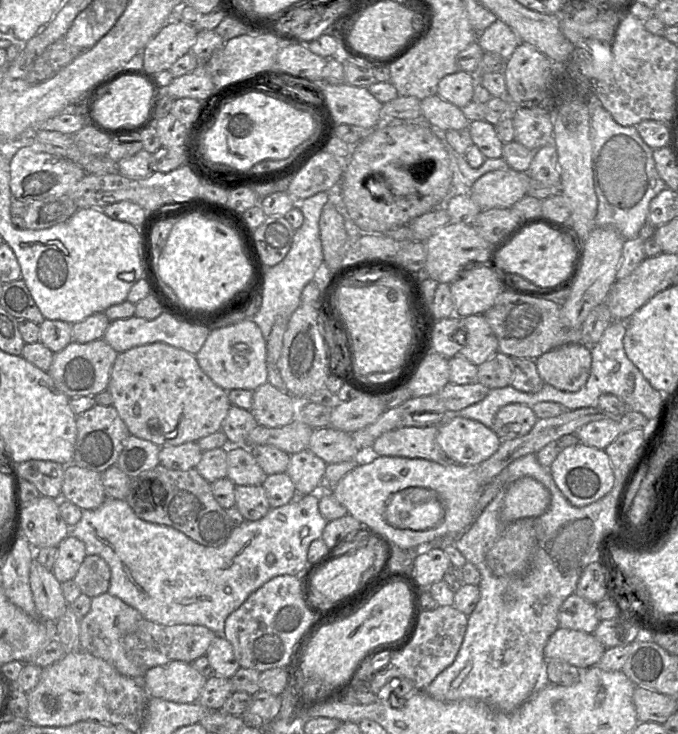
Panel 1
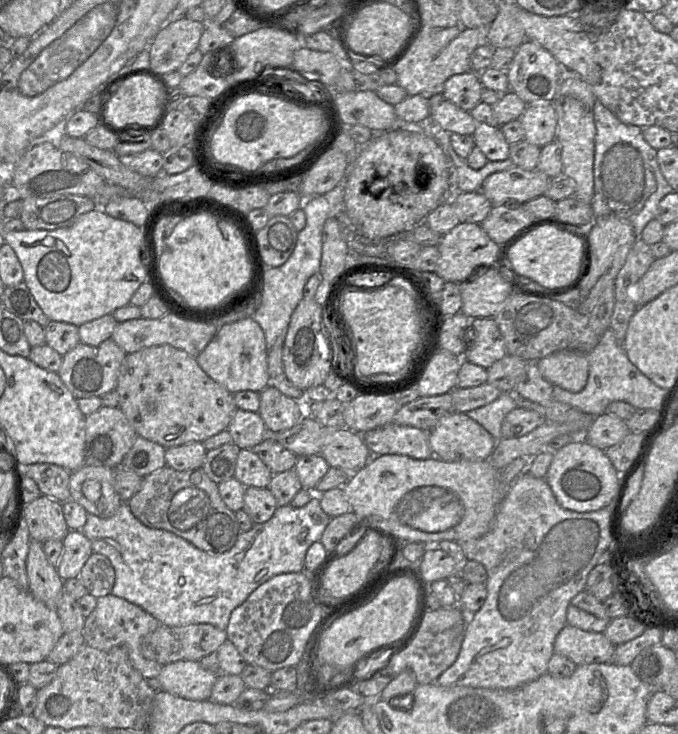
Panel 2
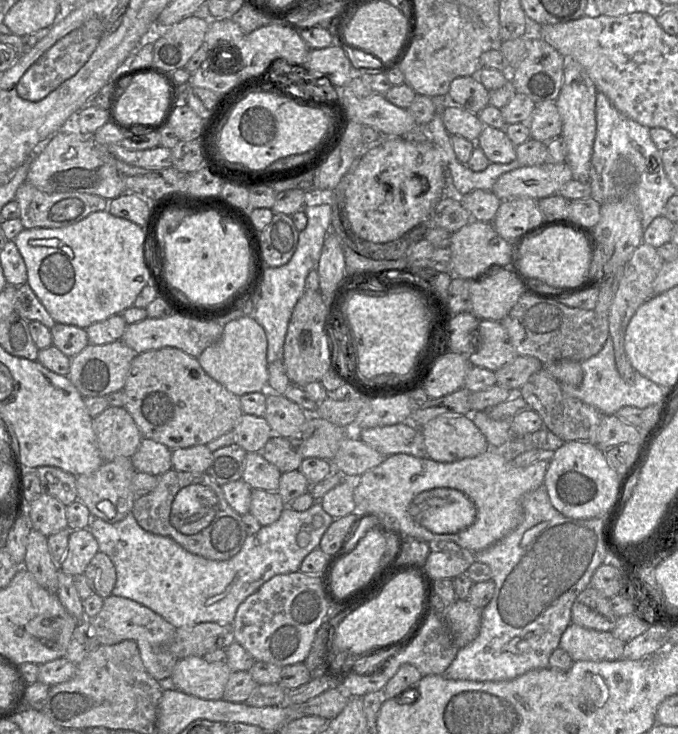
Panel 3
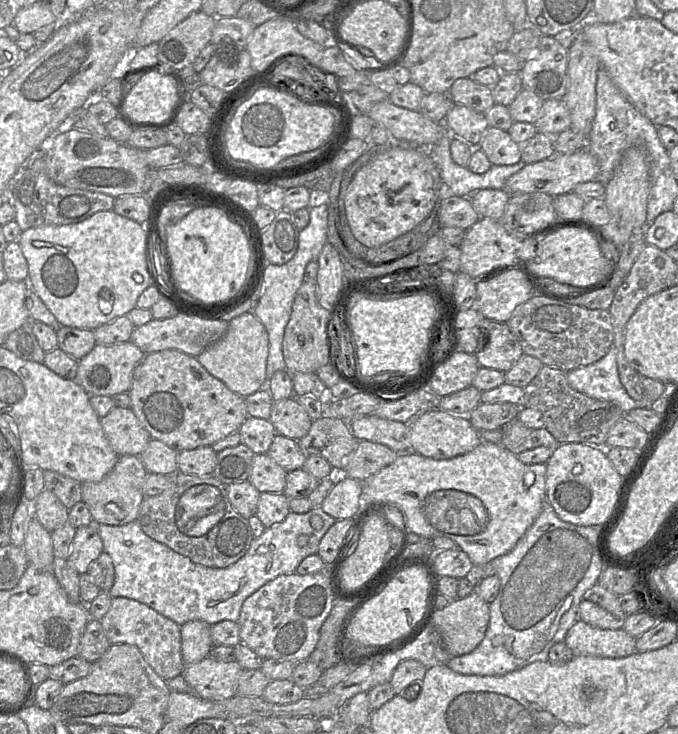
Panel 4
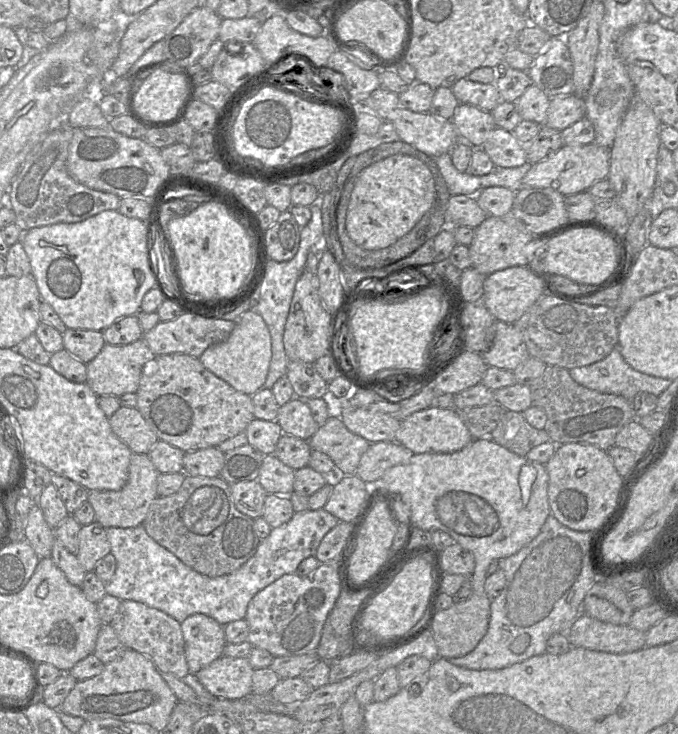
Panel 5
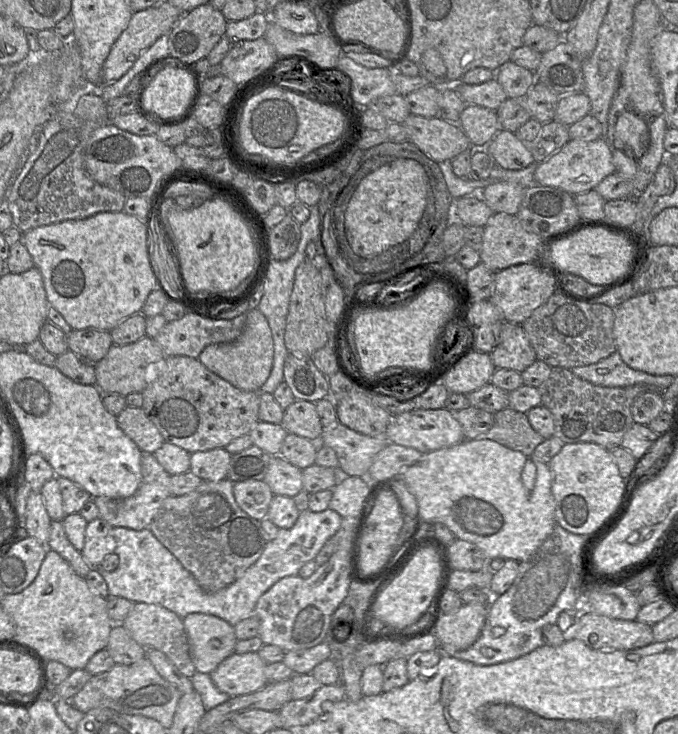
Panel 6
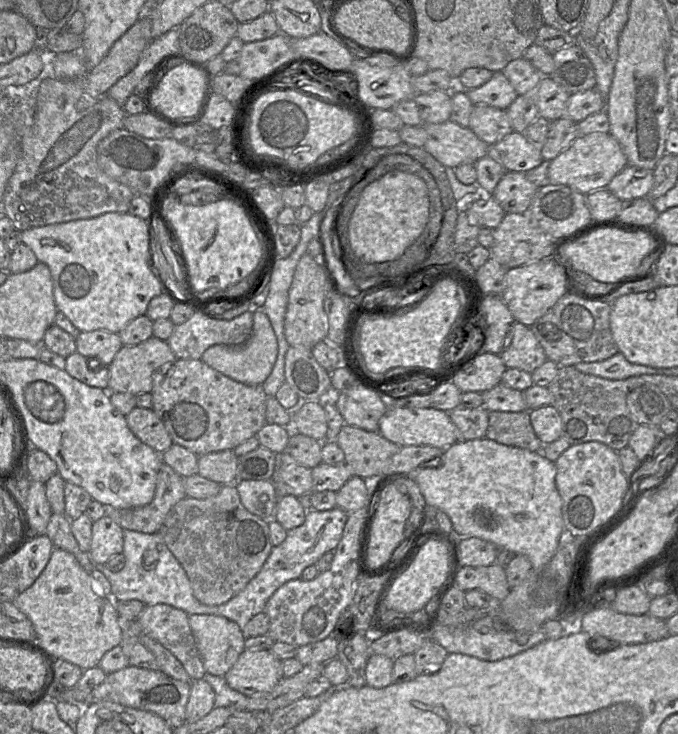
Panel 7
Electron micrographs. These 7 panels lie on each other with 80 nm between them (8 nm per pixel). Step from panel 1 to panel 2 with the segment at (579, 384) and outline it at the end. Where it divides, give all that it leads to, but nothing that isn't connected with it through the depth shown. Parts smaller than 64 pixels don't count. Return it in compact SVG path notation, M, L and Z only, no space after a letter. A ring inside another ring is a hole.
M561 350L535 362L541 375L553 386L572 393L584 389L588 380L585 353Z

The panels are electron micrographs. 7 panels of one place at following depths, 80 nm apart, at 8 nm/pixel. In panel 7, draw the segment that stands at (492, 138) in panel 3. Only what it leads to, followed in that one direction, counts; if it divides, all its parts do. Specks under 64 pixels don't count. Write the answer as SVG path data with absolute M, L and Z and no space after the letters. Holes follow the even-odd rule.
M512 131L501 141L490 146L489 156L497 160L506 171L528 172L543 162L541 147L531 143L522 132Z

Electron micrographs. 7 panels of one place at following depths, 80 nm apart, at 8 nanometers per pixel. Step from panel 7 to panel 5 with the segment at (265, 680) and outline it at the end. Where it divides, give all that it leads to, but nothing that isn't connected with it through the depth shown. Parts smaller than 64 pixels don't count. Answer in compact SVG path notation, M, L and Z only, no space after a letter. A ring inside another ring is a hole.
M221 656L195 675L214 697L236 700L252 693L253 670L247 657Z

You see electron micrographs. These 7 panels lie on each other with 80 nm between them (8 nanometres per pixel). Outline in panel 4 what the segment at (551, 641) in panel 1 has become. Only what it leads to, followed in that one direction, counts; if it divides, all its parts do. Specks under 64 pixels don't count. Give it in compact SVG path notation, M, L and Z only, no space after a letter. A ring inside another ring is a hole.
M580 619L568 630L564 642L574 656L622 658L637 652L636 638L622 628L600 629Z

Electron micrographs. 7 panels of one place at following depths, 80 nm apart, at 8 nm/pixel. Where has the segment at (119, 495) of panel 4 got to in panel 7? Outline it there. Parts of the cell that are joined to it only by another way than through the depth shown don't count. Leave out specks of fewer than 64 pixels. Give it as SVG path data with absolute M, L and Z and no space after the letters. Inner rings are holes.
M162 463L157 474L155 495L149 504L126 509L106 507L106 515L123 529L157 533L172 507L186 497L184 478Z

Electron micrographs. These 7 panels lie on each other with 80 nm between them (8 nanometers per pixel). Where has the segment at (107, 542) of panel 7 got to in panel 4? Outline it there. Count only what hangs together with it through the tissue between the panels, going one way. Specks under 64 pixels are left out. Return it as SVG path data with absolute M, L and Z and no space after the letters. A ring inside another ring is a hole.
M93 522L76 529L67 559L80 575L87 573L90 564L104 552L97 525Z

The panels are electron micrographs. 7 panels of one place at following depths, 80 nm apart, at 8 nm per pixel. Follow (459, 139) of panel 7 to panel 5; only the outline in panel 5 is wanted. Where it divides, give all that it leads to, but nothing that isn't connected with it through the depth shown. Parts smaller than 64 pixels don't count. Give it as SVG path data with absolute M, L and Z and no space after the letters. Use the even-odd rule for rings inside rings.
M398 107L383 121L394 125L400 140L433 158L450 152L459 141L451 120L440 119L430 112L414 112Z

